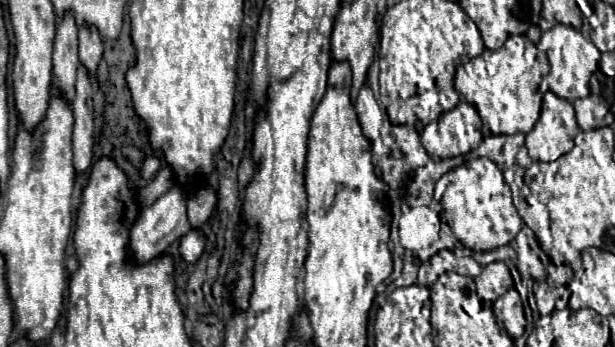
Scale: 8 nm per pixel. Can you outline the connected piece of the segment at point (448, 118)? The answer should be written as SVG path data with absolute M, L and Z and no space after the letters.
M459 102L437 122L433 121L424 127L421 143L427 153L435 158L463 155L475 150L481 143L481 126L476 108L467 102Z

